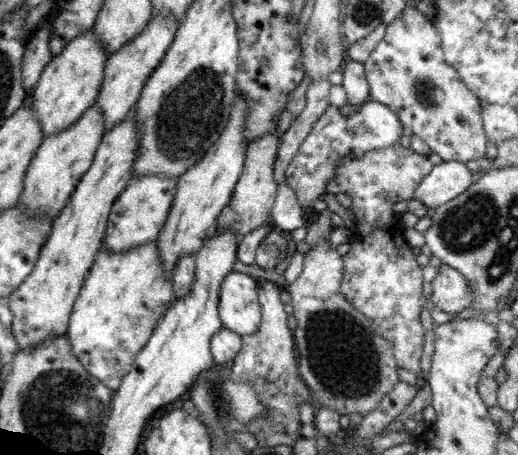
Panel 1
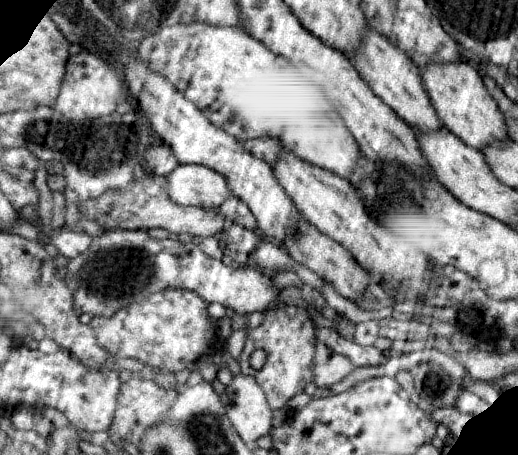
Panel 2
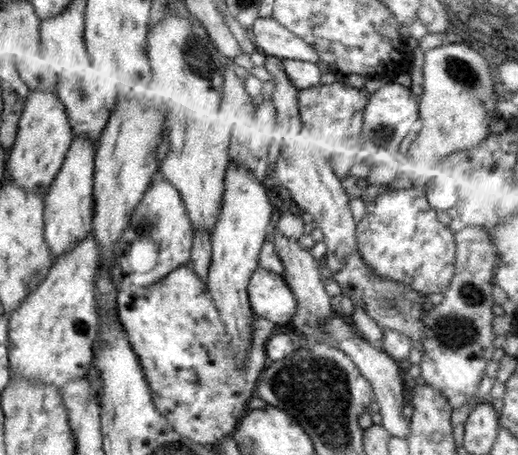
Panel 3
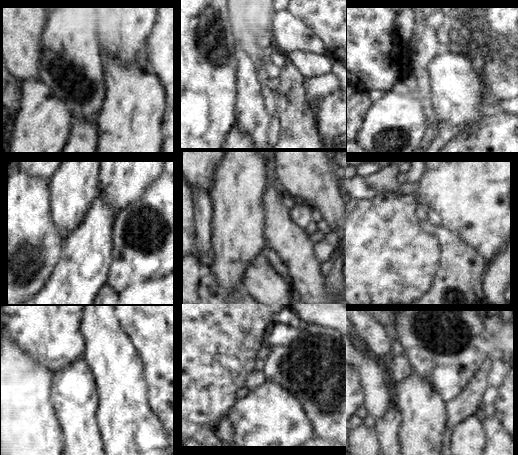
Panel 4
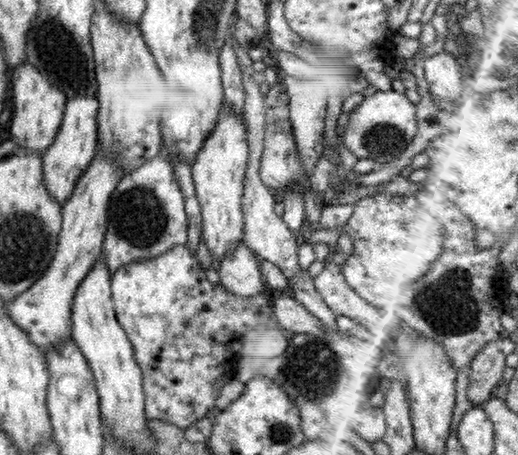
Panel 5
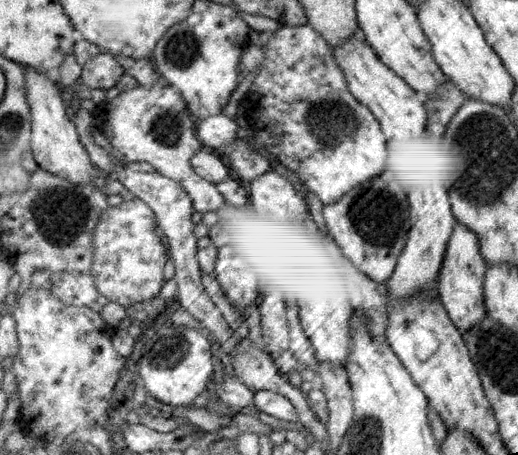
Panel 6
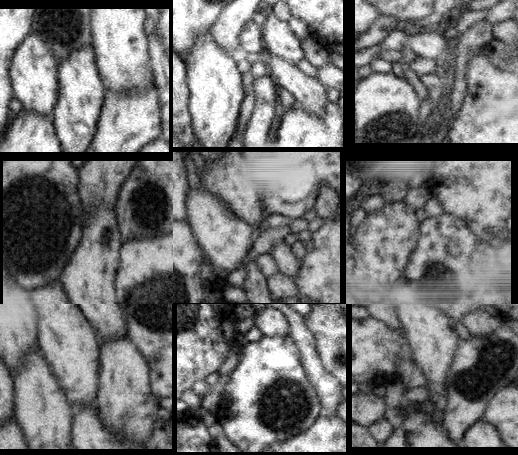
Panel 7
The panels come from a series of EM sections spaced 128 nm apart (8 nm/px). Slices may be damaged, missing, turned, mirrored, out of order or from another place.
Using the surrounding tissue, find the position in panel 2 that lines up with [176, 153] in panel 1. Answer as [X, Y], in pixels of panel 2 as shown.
[354, 168]

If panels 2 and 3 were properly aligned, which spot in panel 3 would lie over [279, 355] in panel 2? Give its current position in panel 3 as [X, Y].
[333, 127]

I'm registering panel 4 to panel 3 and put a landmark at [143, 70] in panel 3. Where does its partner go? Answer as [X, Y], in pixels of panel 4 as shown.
[153, 78]

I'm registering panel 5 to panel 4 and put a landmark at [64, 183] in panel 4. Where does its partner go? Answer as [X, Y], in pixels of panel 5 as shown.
[54, 178]

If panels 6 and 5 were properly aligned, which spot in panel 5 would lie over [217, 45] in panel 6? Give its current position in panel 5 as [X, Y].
[244, 419]

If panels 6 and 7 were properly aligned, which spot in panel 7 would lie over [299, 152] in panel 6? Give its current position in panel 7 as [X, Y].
[193, 287]

